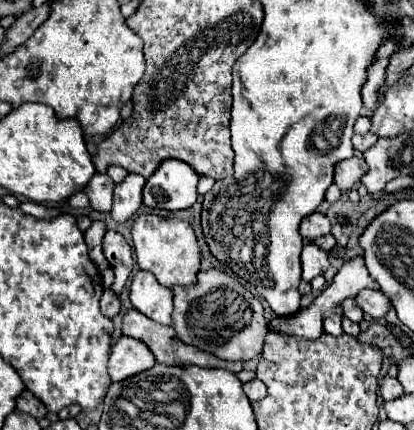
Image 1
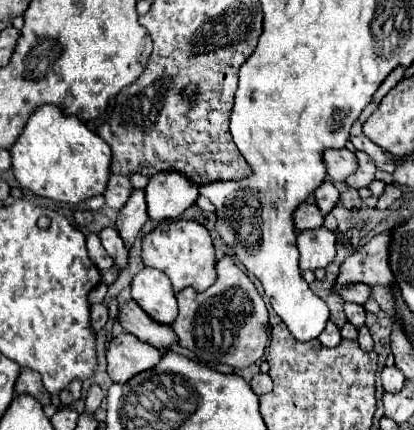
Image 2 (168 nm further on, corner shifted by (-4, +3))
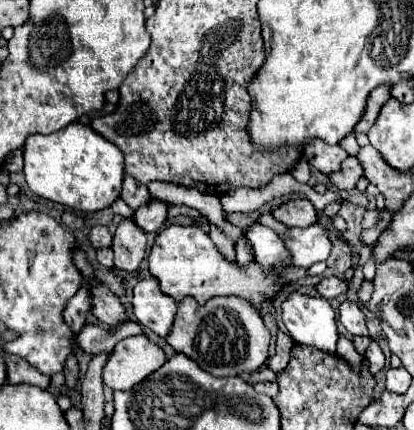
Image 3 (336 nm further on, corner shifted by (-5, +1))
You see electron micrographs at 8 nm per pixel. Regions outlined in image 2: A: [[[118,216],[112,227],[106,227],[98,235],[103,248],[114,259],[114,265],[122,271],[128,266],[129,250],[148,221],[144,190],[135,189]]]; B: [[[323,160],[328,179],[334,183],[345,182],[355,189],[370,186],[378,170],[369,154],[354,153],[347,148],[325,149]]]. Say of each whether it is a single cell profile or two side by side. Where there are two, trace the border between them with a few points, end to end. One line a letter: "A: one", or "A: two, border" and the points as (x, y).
A: two, border (113, 225), (121, 238), (128, 251)
B: two, border (355, 153), (356, 169), (343, 181)

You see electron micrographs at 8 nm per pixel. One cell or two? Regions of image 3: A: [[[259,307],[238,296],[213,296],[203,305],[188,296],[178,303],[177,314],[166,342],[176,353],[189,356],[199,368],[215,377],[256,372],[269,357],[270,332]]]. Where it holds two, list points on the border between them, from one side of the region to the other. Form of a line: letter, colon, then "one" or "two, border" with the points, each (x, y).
A: one

